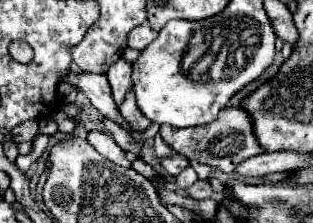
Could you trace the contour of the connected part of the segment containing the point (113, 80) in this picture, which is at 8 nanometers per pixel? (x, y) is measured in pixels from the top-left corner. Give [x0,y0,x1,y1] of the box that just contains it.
[106,57,132,105]

